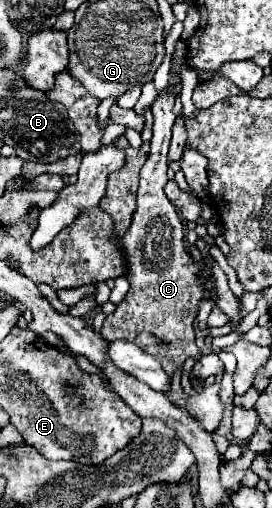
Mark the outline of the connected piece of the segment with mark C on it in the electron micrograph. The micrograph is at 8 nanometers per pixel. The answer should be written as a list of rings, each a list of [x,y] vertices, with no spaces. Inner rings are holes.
[[[177,41],[173,51],[173,81],[157,95],[151,105],[153,111],[153,139],[147,161],[141,169],[141,181],[137,191],[137,211],[133,215],[133,223],[129,231],[123,235],[121,245],[127,251],[127,279],[131,289],[127,297],[117,305],[117,311],[107,315],[101,335],[105,339],[125,339],[135,343],[139,349],[153,355],[163,369],[173,375],[185,359],[199,359],[201,351],[195,345],[193,321],[197,317],[197,309],[203,297],[203,289],[195,273],[199,265],[185,251],[185,235],[183,221],[171,201],[165,197],[163,187],[167,185],[167,149],[171,141],[171,127],[175,121],[173,105],[175,97],[181,93],[181,69],[185,65],[185,43]],[[171,87],[171,91],[169,91]]]

